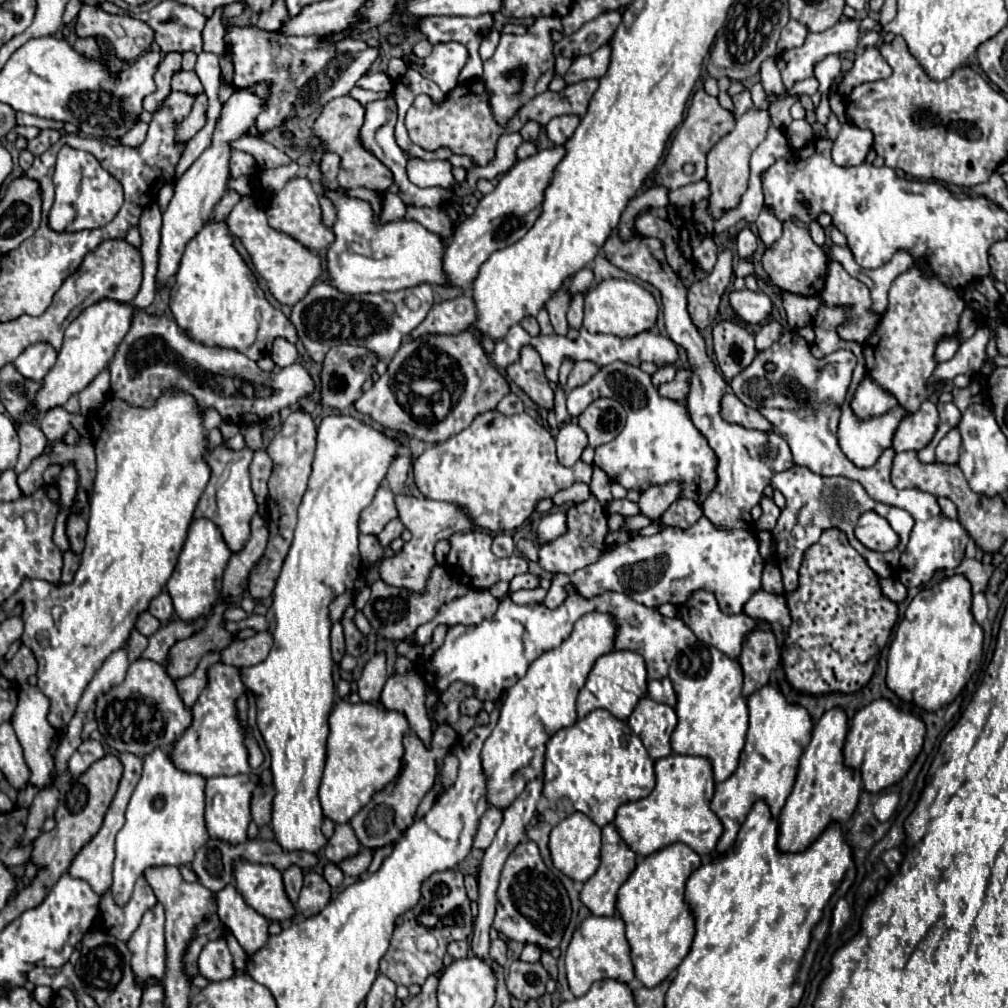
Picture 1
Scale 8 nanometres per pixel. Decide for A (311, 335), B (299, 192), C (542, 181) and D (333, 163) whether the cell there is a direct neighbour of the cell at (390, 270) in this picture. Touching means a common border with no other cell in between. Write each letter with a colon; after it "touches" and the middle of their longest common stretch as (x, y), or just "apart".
A: touches (378, 292)
B: touches (334, 237)
C: touches (443, 266)
D: touches (322, 174)

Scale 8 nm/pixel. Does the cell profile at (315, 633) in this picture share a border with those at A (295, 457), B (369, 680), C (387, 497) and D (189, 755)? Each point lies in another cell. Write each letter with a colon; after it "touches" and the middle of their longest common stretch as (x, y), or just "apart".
A: touches (296, 513)
B: apart
C: touches (365, 507)
D: touches (240, 675)

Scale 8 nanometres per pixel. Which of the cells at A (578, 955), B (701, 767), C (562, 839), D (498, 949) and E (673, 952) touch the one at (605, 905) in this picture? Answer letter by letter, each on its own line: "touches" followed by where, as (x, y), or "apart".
A: touches (603, 915)
B: touches (624, 840)
C: touches (600, 857)
D: apart
E: touches (622, 884)

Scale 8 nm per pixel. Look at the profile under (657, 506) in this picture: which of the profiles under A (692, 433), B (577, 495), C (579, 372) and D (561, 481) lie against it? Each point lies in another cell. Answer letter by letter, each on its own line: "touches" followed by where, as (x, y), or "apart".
A: touches (664, 484)
B: apart
C: apart
D: apart

